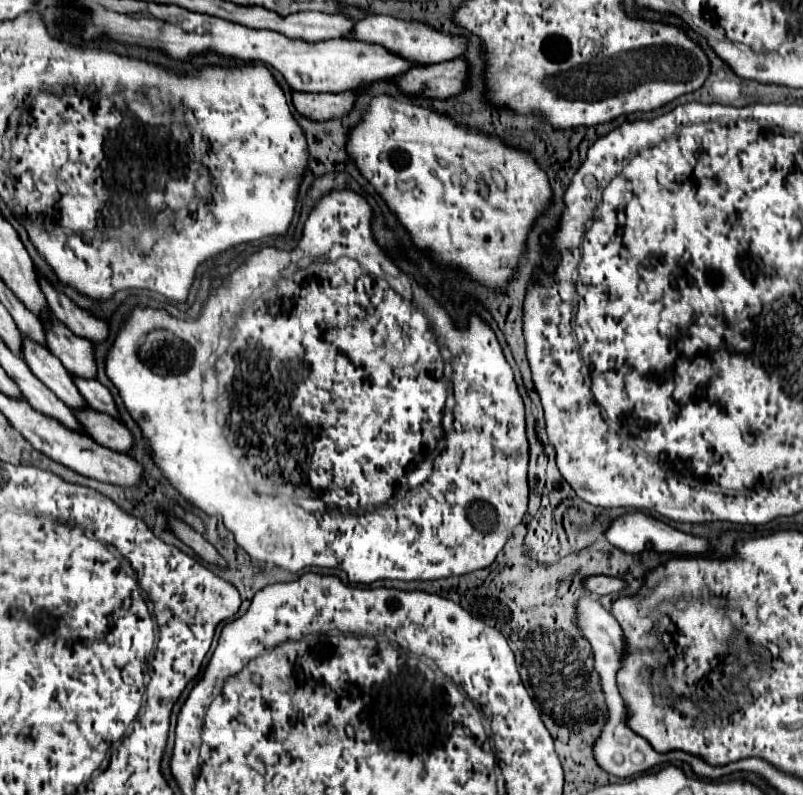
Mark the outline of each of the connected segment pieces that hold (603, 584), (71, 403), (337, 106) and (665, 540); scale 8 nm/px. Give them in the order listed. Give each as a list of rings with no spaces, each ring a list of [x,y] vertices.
[[[592,575],[592,577],[586,577],[582,581],[584,589],[594,593],[594,595],[608,595],[608,593],[616,593],[620,589],[626,587],[626,583],[622,579],[616,579],[616,577],[608,577],[608,575]]]
[[[24,339],[22,355],[24,355],[30,371],[50,391],[54,391],[54,395],[60,401],[64,401],[72,409],[86,409],[88,407],[86,399],[82,399],[80,391],[76,391],[78,387],[74,385],[74,377],[66,371],[66,367],[60,363],[60,359],[56,359],[48,349],[44,349],[42,345],[38,345],[30,339]]]
[[[292,93],[294,107],[298,113],[314,119],[326,121],[348,113],[354,105],[354,93]]]
[[[632,511],[626,515],[616,517],[614,521],[610,521],[608,529],[604,531],[604,537],[618,549],[626,551],[626,553],[640,553],[648,547],[652,547],[658,553],[706,553],[708,551],[708,541],[694,537],[694,535],[686,535],[670,525],[666,525],[660,519],[654,519],[650,515],[644,515],[642,511]]]

